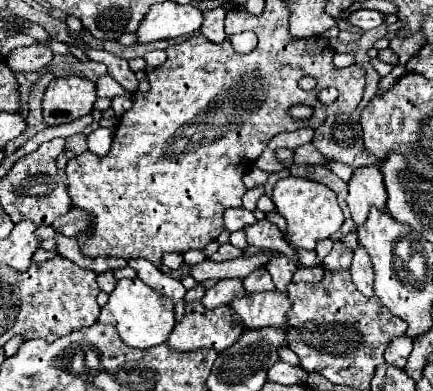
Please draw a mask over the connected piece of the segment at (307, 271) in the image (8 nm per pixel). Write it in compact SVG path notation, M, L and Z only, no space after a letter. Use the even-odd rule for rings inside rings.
M301 265L301 267L295 271L293 281L295 281L295 283L299 283L299 281L317 283L317 281L321 281L321 277L323 277L323 267L321 267L321 265L317 265L317 267L303 267L303 265Z

